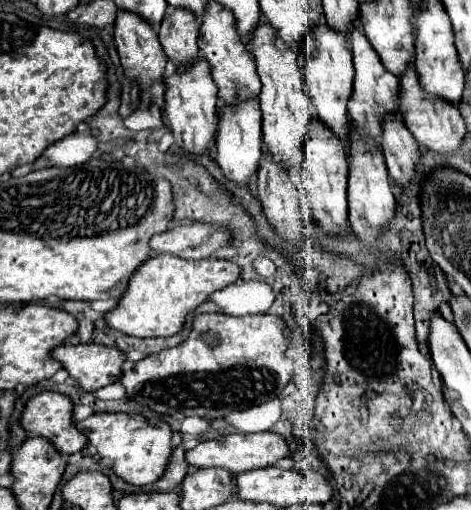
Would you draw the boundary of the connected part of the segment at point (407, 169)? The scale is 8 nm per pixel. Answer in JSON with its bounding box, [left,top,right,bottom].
[381,118,419,188]

